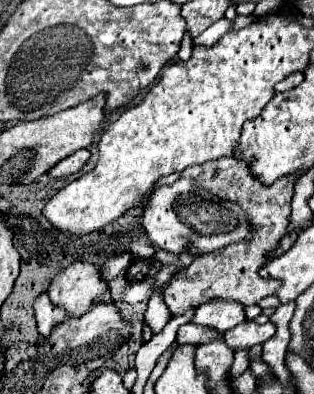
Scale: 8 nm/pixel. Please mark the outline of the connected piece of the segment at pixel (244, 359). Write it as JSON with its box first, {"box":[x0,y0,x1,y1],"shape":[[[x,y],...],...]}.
{"box":[230,349,250,378],"shape":[[[248,349],[238,350],[234,353],[234,362],[230,368],[230,374],[233,378],[236,378],[247,370],[250,366],[248,360]]]}

